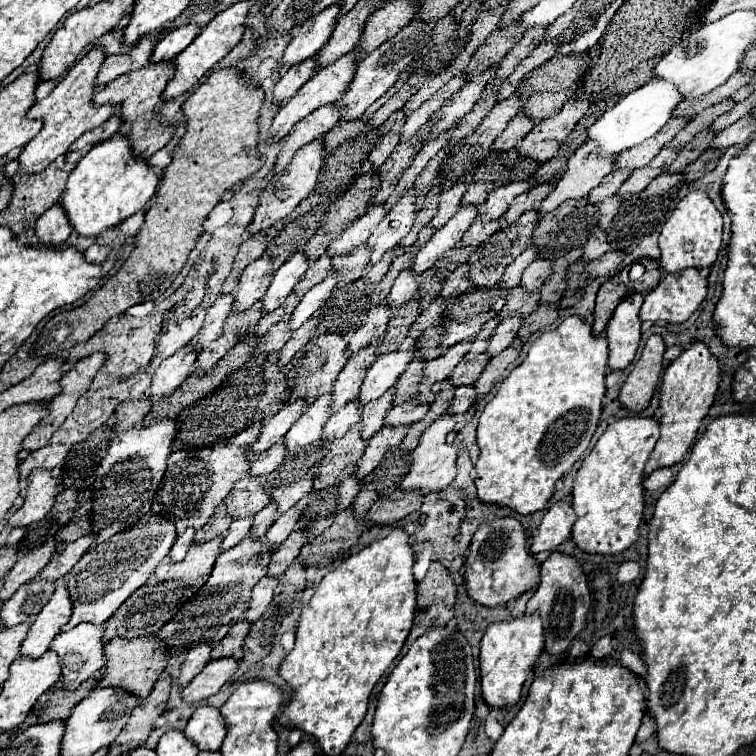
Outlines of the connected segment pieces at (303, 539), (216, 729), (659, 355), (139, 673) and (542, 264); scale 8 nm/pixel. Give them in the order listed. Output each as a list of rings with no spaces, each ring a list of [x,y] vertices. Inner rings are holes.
[[[293,531],[293,533],[285,539],[285,543],[283,543],[279,549],[273,551],[271,561],[269,561],[267,577],[279,577],[279,575],[295,561],[295,557],[299,555],[299,549],[301,549],[305,543],[309,543],[307,533],[303,533],[303,531]]]
[[[201,705],[195,709],[193,717],[185,727],[187,739],[195,741],[199,749],[217,751],[225,739],[227,727],[219,709],[211,705]]]
[[[653,333],[645,343],[639,361],[635,363],[633,371],[629,373],[627,381],[621,387],[619,401],[627,409],[633,409],[633,411],[647,409],[663,369],[663,353],[665,353],[663,337]]]
[[[137,637],[137,639],[113,639],[105,643],[105,667],[101,667],[103,675],[95,683],[95,689],[101,687],[125,687],[125,691],[133,691],[137,699],[143,699],[153,689],[157,677],[167,665],[165,647],[153,637]]]
[[[537,259],[523,271],[519,287],[525,289],[525,291],[537,291],[549,275],[551,275],[551,261]]]

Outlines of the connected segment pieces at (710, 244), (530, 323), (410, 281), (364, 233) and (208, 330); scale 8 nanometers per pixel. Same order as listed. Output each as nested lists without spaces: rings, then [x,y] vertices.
[[[701,189],[691,191],[677,203],[675,211],[671,213],[671,217],[667,219],[667,223],[661,229],[659,265],[671,273],[687,269],[687,267],[697,267],[697,269],[711,267],[721,249],[721,235],[723,235],[723,217],[717,211],[715,203]]]
[[[541,305],[535,313],[531,313],[529,317],[525,317],[525,319],[523,319],[523,325],[521,325],[519,333],[517,333],[517,339],[519,339],[519,341],[527,341],[527,339],[529,339],[529,335],[531,335],[533,331],[539,331],[539,329],[543,329],[543,327],[551,325],[557,317],[559,317],[557,307]]]
[[[401,271],[401,275],[395,279],[393,289],[387,295],[387,305],[389,311],[397,311],[399,307],[403,307],[403,303],[407,303],[411,297],[415,297],[419,289],[419,281],[411,271]]]
[[[383,205],[379,207],[371,207],[361,219],[357,219],[349,229],[345,229],[341,233],[341,237],[337,237],[333,243],[329,243],[327,247],[327,255],[345,255],[349,251],[353,251],[359,245],[365,245],[369,235],[375,231],[375,227],[381,223],[381,219],[385,217],[385,209]]]
[[[221,295],[213,307],[209,307],[207,315],[205,315],[205,323],[201,327],[201,333],[195,335],[195,339],[191,343],[197,343],[197,347],[207,347],[213,339],[219,337],[223,323],[227,319],[227,315],[231,313],[231,305],[233,305],[233,297],[231,295]]]

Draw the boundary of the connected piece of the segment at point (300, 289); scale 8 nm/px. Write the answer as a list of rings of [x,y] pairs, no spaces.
[[[327,255],[319,257],[319,259],[309,267],[309,271],[305,271],[301,283],[297,283],[297,287],[293,287],[293,295],[295,295],[297,299],[301,299],[301,297],[305,295],[305,291],[309,291],[313,285],[317,285],[317,283],[323,281],[323,277],[325,277],[325,273],[327,273],[329,269],[331,269],[331,257],[327,257]]]

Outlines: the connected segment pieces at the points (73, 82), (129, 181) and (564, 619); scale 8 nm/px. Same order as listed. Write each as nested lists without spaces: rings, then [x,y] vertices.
[[[101,47],[91,49],[83,59],[79,59],[69,71],[67,75],[57,83],[57,87],[41,101],[37,101],[29,111],[27,117],[29,119],[39,119],[43,123],[41,131],[23,147],[23,151],[19,153],[17,161],[19,161],[19,171],[25,175],[33,175],[35,171],[45,169],[49,163],[53,163],[59,155],[67,153],[69,145],[79,139],[83,133],[87,133],[89,129],[95,129],[97,125],[101,125],[103,121],[107,121],[109,117],[113,117],[115,113],[119,113],[119,109],[115,105],[101,105],[101,107],[93,107],[91,105],[91,97],[95,93],[95,75],[101,67],[105,59],[105,53]]]
[[[119,135],[97,143],[87,155],[83,155],[75,169],[69,173],[59,205],[63,207],[71,227],[83,237],[97,237],[107,227],[117,227],[137,211],[145,209],[155,195],[159,177],[147,167],[145,161],[133,159],[131,145]]]
[[[553,551],[541,565],[541,581],[533,589],[533,595],[527,601],[527,611],[525,611],[525,613],[539,611],[545,627],[545,649],[551,655],[559,655],[569,649],[571,641],[585,627],[589,605],[591,605],[591,595],[579,561],[573,555]]]

